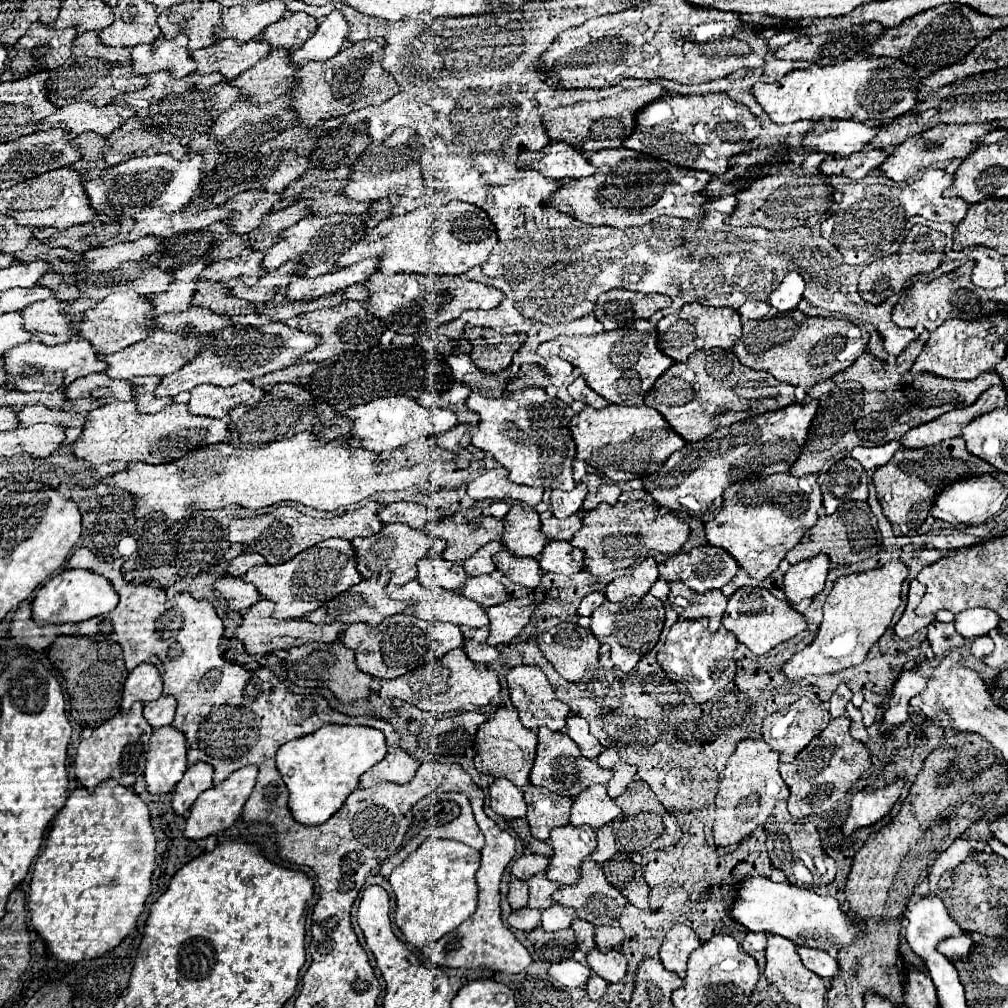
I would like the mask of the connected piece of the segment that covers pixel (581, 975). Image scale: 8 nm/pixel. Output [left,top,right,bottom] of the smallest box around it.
[549,960,591,986]

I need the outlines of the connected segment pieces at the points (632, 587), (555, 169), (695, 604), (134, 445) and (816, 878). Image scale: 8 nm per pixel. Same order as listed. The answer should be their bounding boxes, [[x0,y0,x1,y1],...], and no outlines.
[[605,558,659,602],[517,142,597,178],[669,582,727,632],[73,400,229,464],[767,824,835,888]]

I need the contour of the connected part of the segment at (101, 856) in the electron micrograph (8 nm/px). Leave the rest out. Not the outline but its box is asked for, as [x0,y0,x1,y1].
[27,780,155,962]

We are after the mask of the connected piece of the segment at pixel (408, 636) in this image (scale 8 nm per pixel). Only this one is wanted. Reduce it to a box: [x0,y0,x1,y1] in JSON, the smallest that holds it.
[341,614,465,678]

